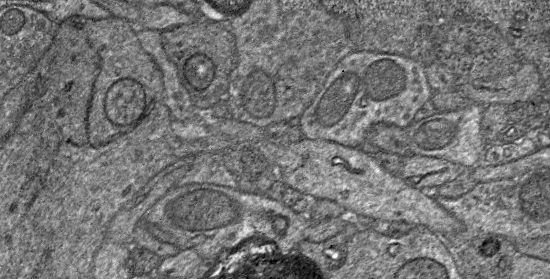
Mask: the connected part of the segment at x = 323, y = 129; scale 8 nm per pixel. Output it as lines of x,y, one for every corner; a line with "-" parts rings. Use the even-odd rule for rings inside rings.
352,51
327,76
323,87
299,117
299,128
303,138
328,140
358,148
365,141
368,129
376,123
391,124
402,129
408,127
414,121
416,112
430,100
432,94
425,66
421,63
397,54

